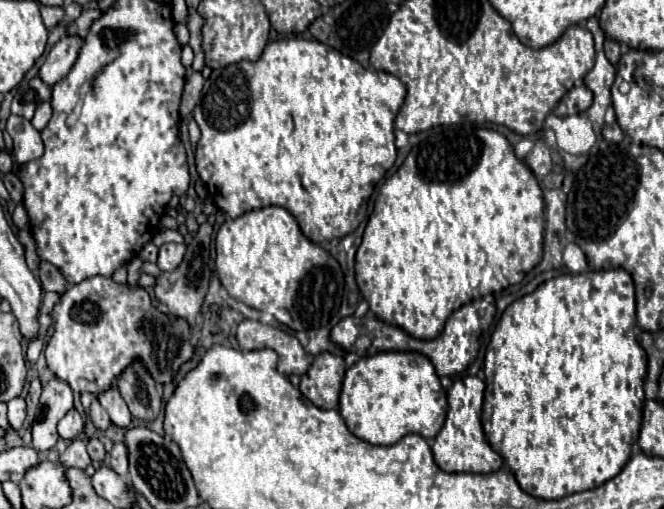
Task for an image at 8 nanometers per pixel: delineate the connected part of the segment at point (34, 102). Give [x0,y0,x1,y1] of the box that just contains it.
[12,78,50,120]

